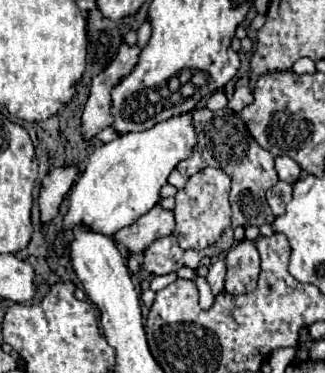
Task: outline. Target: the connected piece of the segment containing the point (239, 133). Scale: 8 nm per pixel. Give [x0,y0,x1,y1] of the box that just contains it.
[176,107,278,229]

